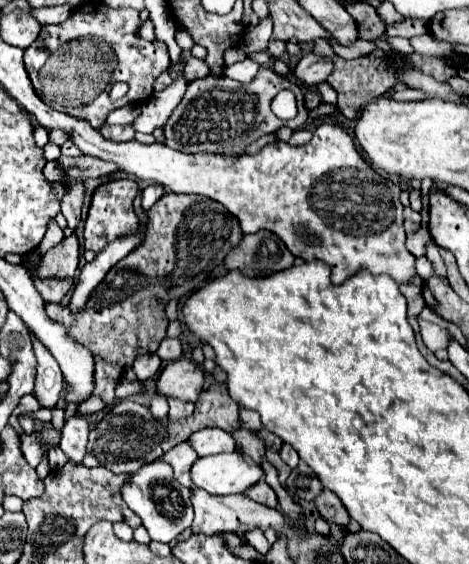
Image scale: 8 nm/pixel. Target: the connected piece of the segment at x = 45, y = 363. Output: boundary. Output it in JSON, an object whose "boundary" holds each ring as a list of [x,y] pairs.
{"boundary":[[[32,337],[32,343],[34,343],[36,359],[38,359],[38,375],[36,375],[36,385],[34,385],[32,395],[38,399],[40,407],[52,409],[60,401],[64,379],[62,379],[62,373],[58,371],[58,363],[54,363],[52,355],[46,353],[42,343],[36,343],[34,337]]]}

